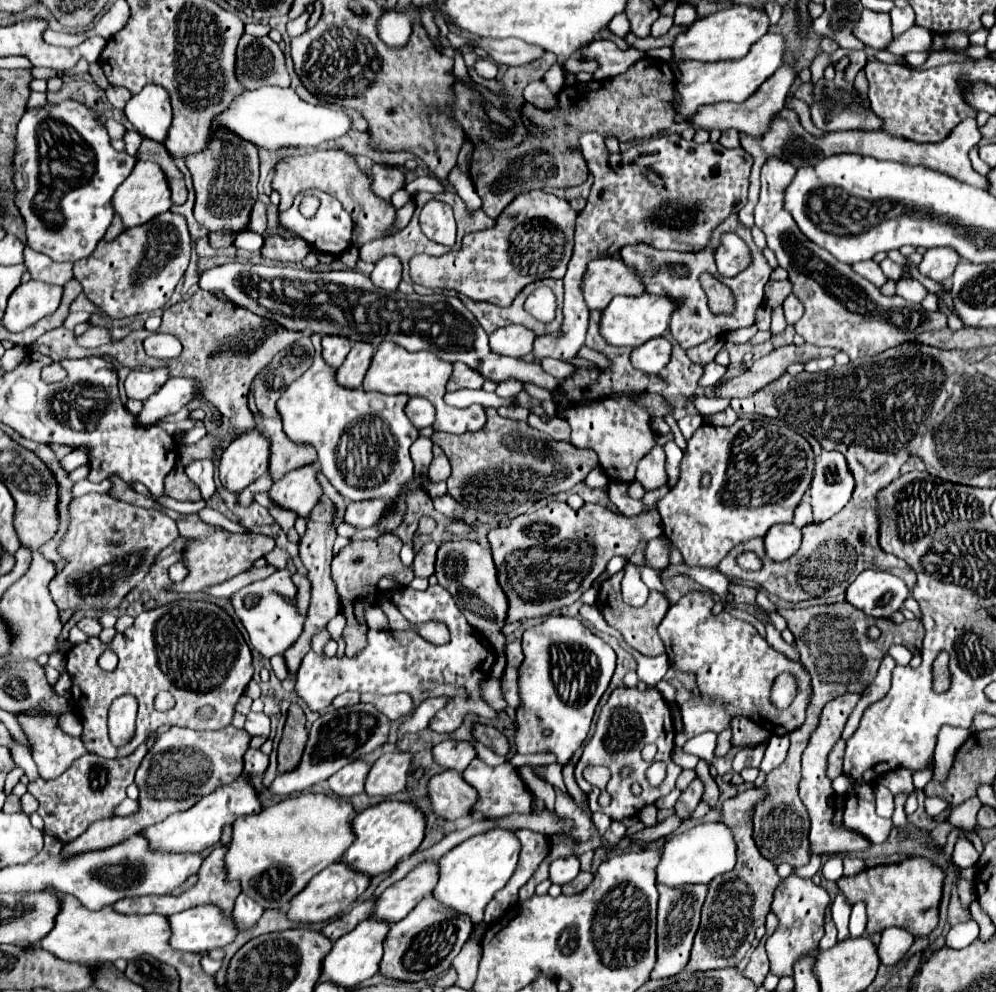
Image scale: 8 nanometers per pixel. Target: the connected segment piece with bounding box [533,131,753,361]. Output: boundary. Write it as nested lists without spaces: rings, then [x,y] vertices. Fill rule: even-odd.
[[[587,131],[579,135],[581,153],[587,161],[587,169],[593,175],[593,187],[587,197],[585,209],[577,215],[575,225],[575,249],[567,267],[565,281],[565,303],[563,303],[563,325],[555,333],[547,333],[535,339],[533,353],[537,359],[553,357],[561,361],[571,361],[579,347],[585,343],[589,309],[583,301],[581,279],[587,269],[587,263],[599,257],[611,257],[625,245],[645,243],[655,249],[671,249],[671,251],[699,251],[707,245],[711,231],[731,213],[739,213],[747,203],[749,189],[749,171],[753,165],[753,157],[745,149],[723,149],[719,143],[693,143],[685,141],[679,135],[663,135],[647,141],[635,141],[627,151],[611,153],[599,133]]]

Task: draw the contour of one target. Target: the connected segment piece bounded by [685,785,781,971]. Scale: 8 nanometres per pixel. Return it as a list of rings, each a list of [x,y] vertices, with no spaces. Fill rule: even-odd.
[[[763,785],[757,787],[757,791],[745,791],[723,805],[723,821],[731,825],[737,841],[737,865],[731,873],[719,875],[709,883],[709,893],[701,913],[701,925],[693,941],[689,963],[685,967],[687,971],[707,971],[739,965],[755,939],[757,925],[765,923],[765,915],[769,913],[773,901],[773,891],[781,881],[781,877],[777,875],[777,867],[759,853],[751,837],[755,805],[763,801],[765,795],[767,787]]]

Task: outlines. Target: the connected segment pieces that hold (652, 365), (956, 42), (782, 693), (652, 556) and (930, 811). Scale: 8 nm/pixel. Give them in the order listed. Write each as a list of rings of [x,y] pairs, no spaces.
[[[655,337],[645,341],[641,347],[635,347],[631,353],[631,361],[637,369],[645,373],[659,373],[671,361],[671,341],[665,337]]]
[[[951,33],[951,35],[935,35],[933,39],[933,47],[931,51],[935,49],[941,49],[941,47],[955,47],[955,49],[963,49],[969,45],[969,35],[965,33]]]
[[[779,675],[773,687],[773,703],[779,709],[785,709],[793,699],[793,695],[795,695],[795,679],[791,679],[789,675]]]
[[[663,537],[649,541],[647,551],[645,551],[645,561],[653,569],[663,569],[663,567],[669,565],[669,545]]]
[[[927,797],[925,799],[925,811],[927,811],[927,815],[939,815],[947,807],[949,807],[949,803],[943,797]]]

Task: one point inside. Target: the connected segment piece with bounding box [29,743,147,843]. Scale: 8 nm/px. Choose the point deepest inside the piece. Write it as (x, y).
(92, 787)

